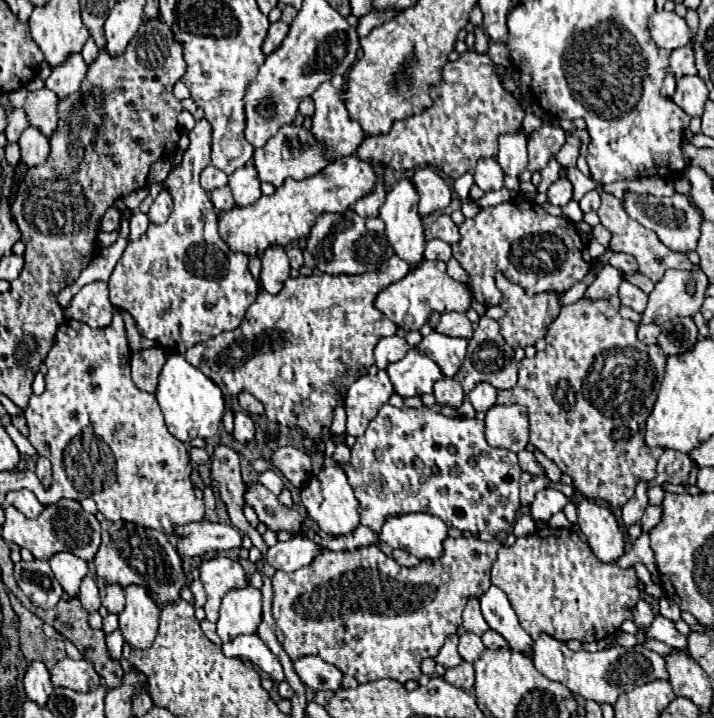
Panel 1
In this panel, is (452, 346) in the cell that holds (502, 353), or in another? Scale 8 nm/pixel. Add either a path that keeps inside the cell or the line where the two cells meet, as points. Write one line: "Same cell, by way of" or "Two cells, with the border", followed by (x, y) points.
Two cells, with the border (454, 378), (454, 376), (459, 372), (461, 365), (464, 363), (469, 340)

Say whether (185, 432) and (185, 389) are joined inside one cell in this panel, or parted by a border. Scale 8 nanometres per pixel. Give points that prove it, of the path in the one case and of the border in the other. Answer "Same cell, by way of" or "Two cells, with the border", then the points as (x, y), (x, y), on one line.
Same cell, by way of (181, 411)

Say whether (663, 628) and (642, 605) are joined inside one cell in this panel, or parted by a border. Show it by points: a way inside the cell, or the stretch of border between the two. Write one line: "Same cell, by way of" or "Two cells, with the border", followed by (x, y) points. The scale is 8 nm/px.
Two cells, with the border (641, 640), (643, 636), (643, 631), (647, 627), (649, 627), (649, 625), (653, 622), (653, 619), (656, 616)

